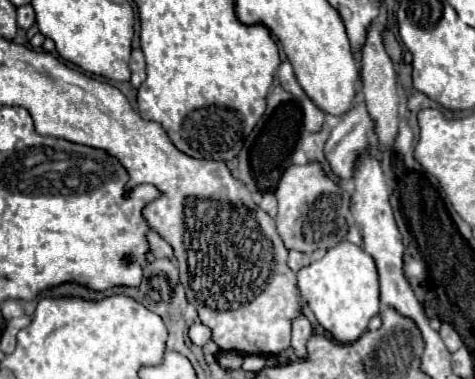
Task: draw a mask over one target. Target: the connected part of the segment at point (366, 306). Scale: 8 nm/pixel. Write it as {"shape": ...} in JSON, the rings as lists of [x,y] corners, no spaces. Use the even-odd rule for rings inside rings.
{"shape":[[[340,242],[336,248],[330,248],[324,258],[298,270],[298,290],[314,312],[320,326],[332,334],[340,344],[350,344],[366,332],[366,326],[372,316],[380,310],[378,300],[378,274],[376,264],[370,254],[360,246],[350,242]]]}

